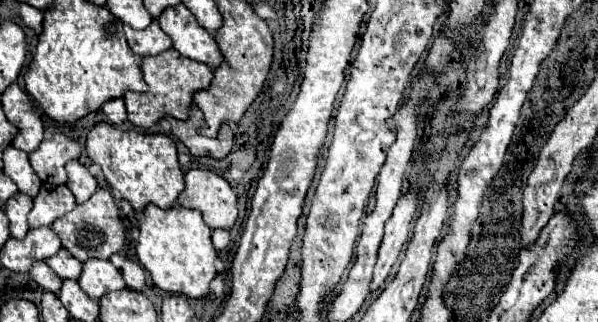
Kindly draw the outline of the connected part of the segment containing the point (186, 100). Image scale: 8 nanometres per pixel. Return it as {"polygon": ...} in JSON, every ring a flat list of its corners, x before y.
{"polygon":[[167,49,155,57,143,57,141,71,143,71,143,77,145,77,145,83,149,85,149,89,145,93,127,91,123,95,123,99,125,99,129,121,143,129,157,123,163,115,173,115,177,119,183,119,193,101,193,93,199,89,205,89,213,77,213,71,209,65,187,59,187,57,179,55,175,49]]}

